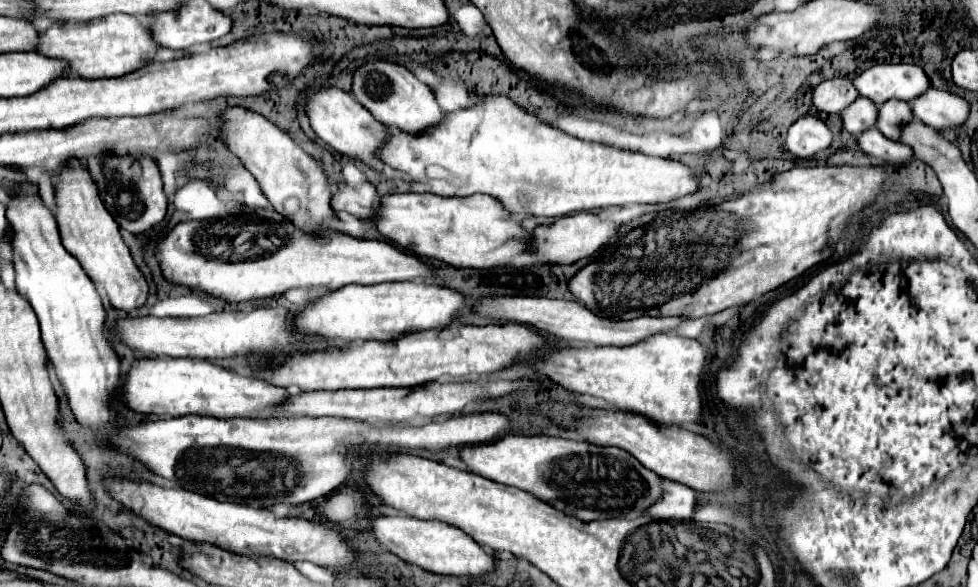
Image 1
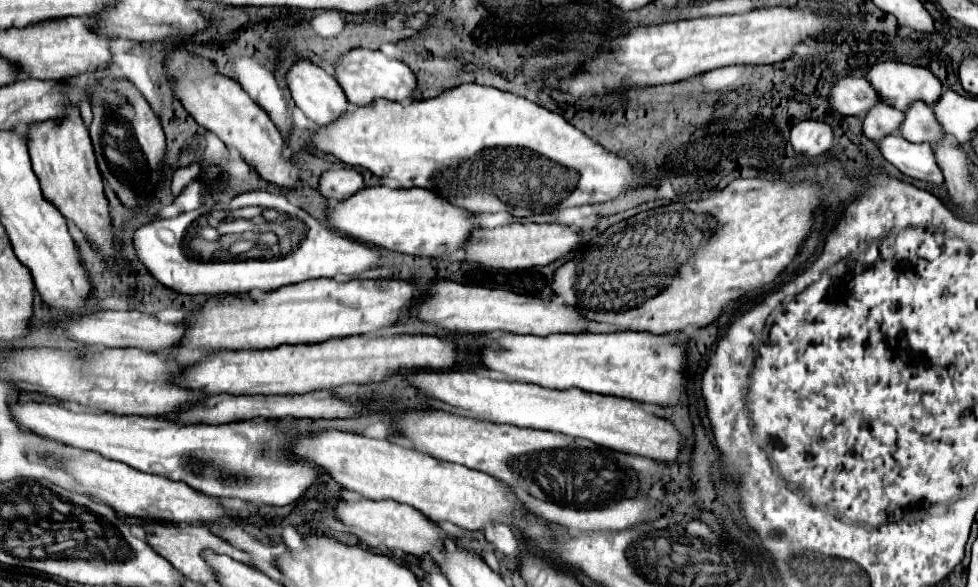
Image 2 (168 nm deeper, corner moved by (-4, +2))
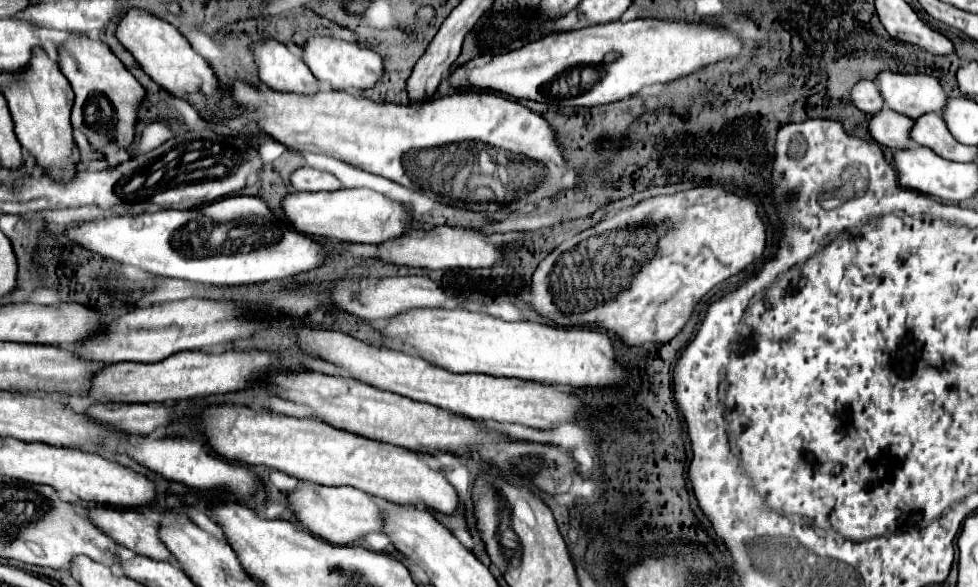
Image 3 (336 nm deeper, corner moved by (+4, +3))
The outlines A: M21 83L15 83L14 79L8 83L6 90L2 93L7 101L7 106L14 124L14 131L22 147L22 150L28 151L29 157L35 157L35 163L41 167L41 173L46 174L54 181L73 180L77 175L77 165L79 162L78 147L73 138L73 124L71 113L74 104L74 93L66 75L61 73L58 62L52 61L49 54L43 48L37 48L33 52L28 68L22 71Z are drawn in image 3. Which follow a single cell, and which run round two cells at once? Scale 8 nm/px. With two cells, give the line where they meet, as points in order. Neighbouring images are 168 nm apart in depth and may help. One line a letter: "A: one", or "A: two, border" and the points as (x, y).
A: one

